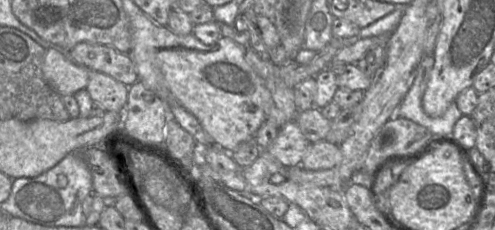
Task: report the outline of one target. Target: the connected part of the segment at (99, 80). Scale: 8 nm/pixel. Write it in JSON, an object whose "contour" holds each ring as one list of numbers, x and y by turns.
{"contour":[[92,69,89,70,89,81,86,91,95,108,103,111,119,111,128,99,129,86,111,76]]}

